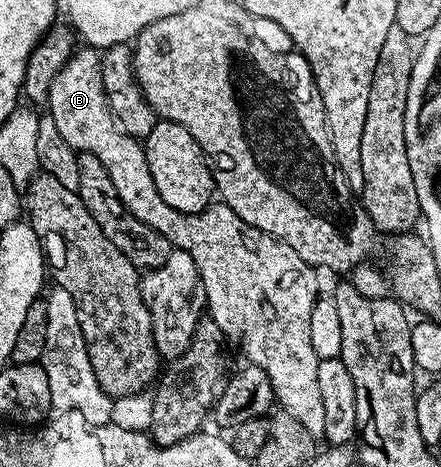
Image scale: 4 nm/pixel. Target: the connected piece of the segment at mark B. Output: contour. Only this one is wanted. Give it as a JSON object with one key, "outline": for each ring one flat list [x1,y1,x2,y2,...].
{"outline":[[81,47,74,51,69,61,55,75,50,85,47,102,48,116,55,119,55,127,59,127,59,135,67,139,67,143,78,155,90,153,107,167,107,175,111,175,111,183,115,183,115,191,131,211,139,223,147,223,163,239,173,244,174,250,191,255,195,259,195,267,201,276,201,285,205,289,205,303,208,320,214,321,226,338,234,337,245,352,244,360,251,365,263,367,267,371,267,379,271,379,271,387,276,404,284,412,295,415,295,419,312,433,315,439,324,436,324,406,319,388,319,361,315,347,311,344,311,310,320,294,318,270,305,260,295,255,287,243,278,237,267,235,251,223,243,223,231,207,224,203,211,203,201,213,184,213,171,203,163,203,163,195,159,195,159,187,155,187,155,179,151,179,151,167,147,167,147,155,144,144,132,137,117,124,111,107,107,103,107,95,103,87,103,71,101,70,101,53,92,47]]}

